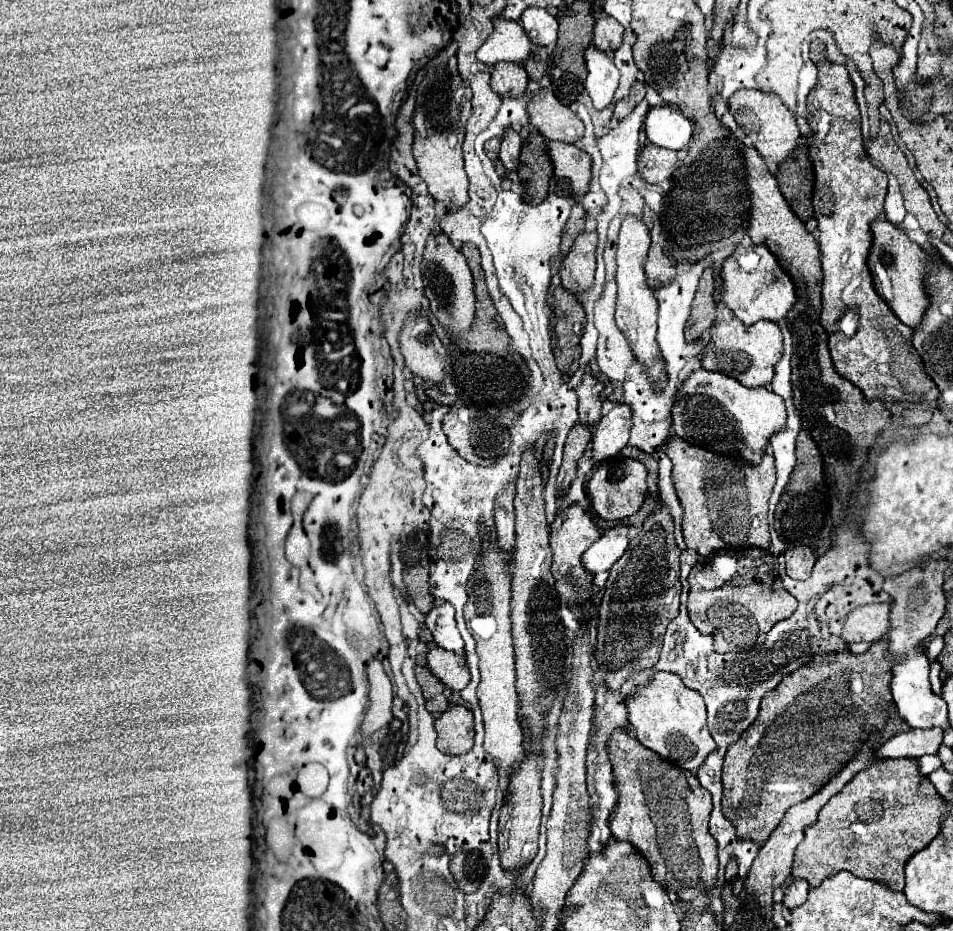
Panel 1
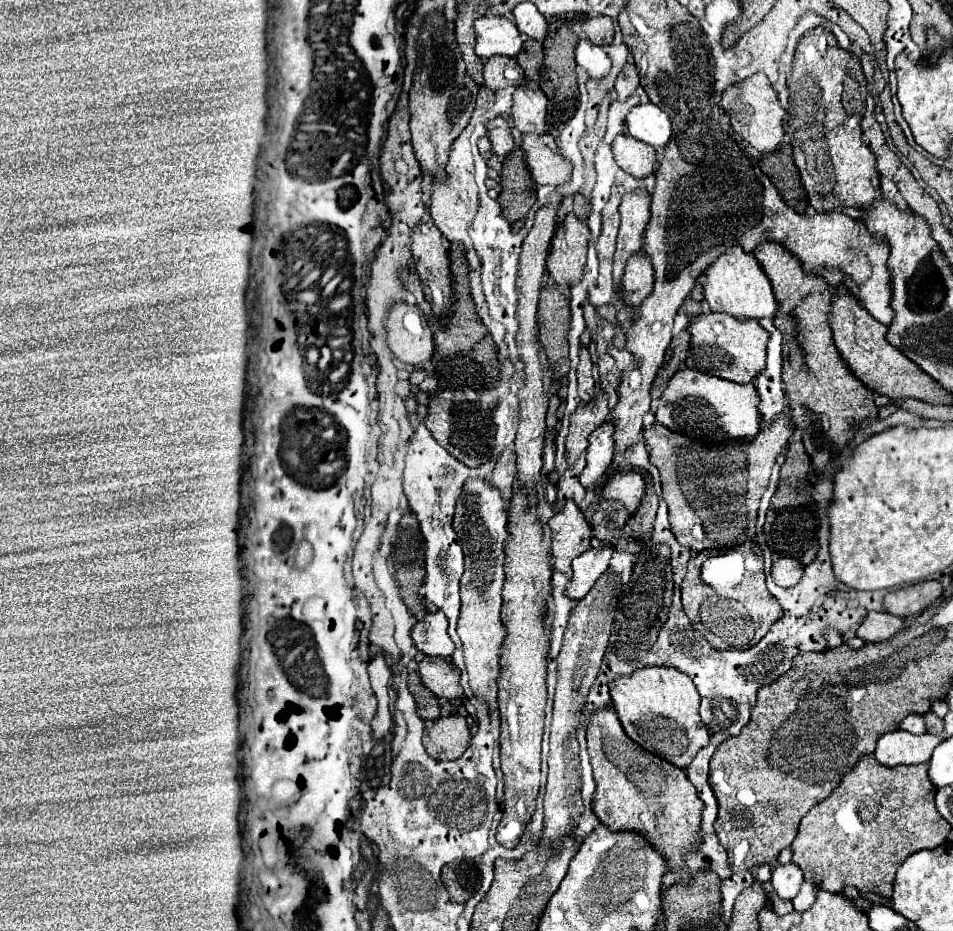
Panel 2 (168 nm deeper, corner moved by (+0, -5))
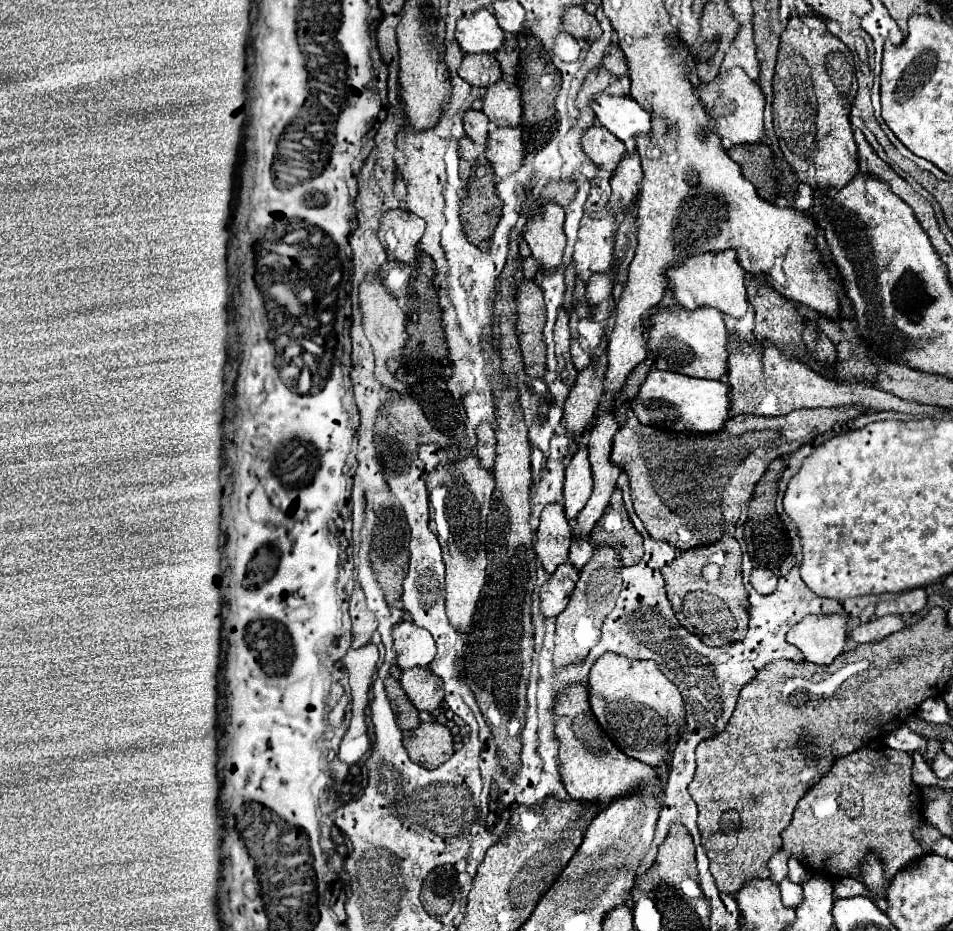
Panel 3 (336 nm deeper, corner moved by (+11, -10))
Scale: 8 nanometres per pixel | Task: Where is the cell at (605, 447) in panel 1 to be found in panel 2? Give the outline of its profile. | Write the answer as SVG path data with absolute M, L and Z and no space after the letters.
M606 421L588 439L590 445L586 449L586 467L578 477L586 491L594 491L602 483L606 469L612 463L612 455L614 455L612 435L614 435L614 427L610 421Z

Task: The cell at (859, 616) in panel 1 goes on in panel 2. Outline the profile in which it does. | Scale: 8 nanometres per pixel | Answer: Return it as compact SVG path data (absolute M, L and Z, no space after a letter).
M872 611L858 627L856 635L866 643L882 643L906 627L902 617L884 611Z

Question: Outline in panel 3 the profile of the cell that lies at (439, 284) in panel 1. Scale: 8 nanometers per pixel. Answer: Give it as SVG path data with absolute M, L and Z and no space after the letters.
M397 208L395 212L387 212L383 216L381 228L379 228L379 240L385 246L389 256L417 270L415 250L423 232L425 232L425 222L419 216L403 208Z

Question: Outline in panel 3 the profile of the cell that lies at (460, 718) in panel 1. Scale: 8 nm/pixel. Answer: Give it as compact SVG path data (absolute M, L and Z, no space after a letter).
M427 722L407 732L403 744L409 752L409 758L425 768L437 768L453 756L453 736L451 730L437 722Z

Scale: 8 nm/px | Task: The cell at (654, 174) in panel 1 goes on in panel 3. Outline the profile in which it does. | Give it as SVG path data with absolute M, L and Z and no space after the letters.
M591 126L585 132L585 136L581 138L581 146L583 146L583 152L591 158L591 162L595 166L599 166L601 170L607 170L611 174L617 170L617 164L627 154L625 144L621 140L617 140L603 126Z

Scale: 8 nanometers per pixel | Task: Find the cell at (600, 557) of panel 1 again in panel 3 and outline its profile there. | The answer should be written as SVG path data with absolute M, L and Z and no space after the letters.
M561 564L549 582L541 588L541 612L545 616L561 614L569 604L577 580L579 570L573 564Z

